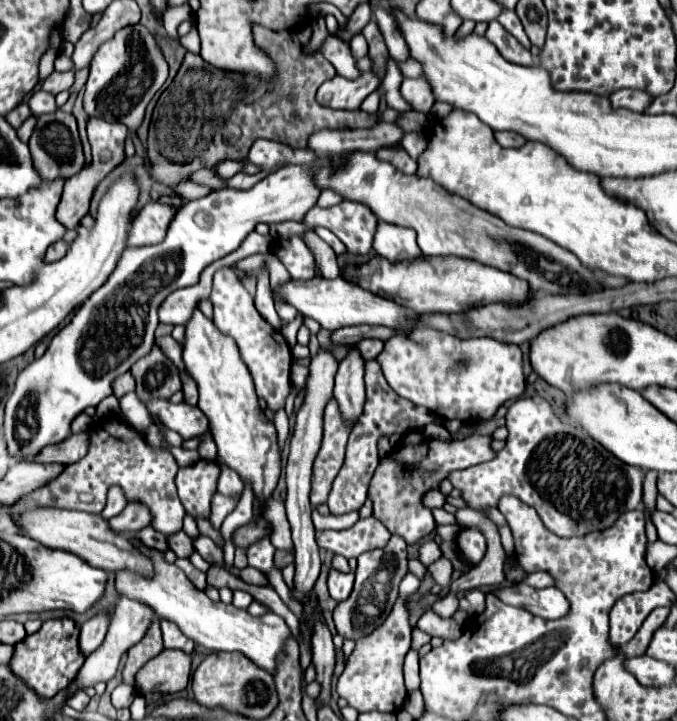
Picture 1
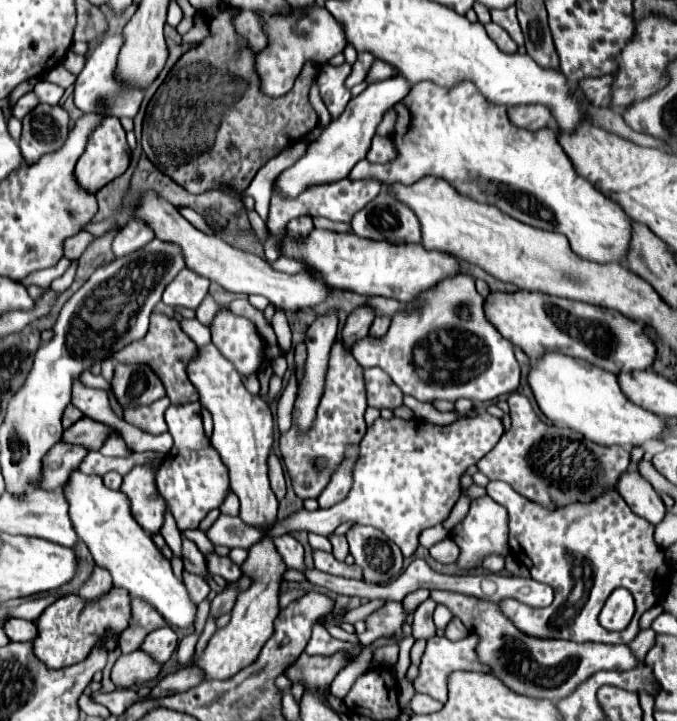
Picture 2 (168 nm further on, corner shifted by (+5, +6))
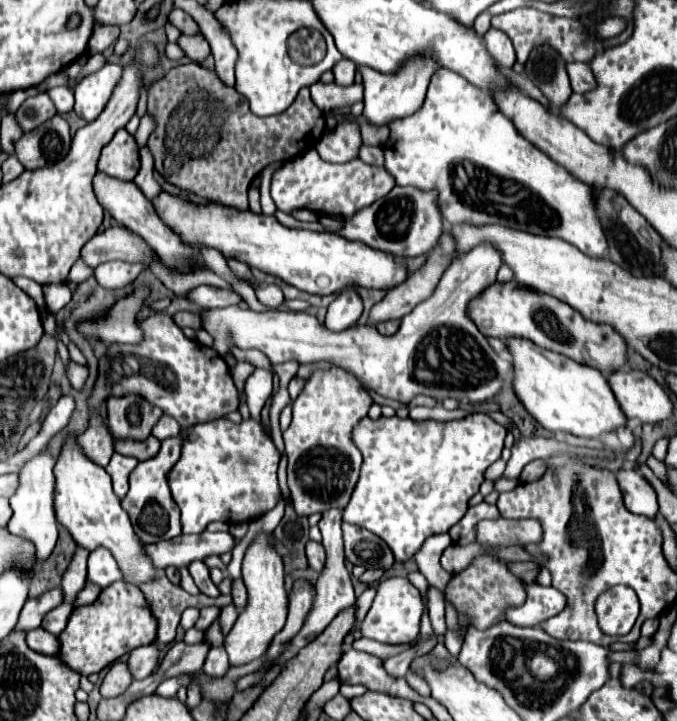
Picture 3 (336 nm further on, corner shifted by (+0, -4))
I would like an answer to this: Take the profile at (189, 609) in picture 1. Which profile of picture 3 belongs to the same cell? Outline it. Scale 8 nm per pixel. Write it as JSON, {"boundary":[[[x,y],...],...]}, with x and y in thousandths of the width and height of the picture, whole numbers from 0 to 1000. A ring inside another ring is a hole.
{"boundary":[[[100,607],[100,613],[95,616],[95,624],[89,627],[80,649],[80,660],[83,660],[83,682],[80,682],[83,716],[86,724],[95,727],[97,735],[106,741],[112,755],[133,766],[142,763],[145,757],[160,760],[171,774],[183,796],[183,804],[198,813],[210,813],[216,807],[230,804],[233,793],[222,771],[216,768],[213,755],[198,741],[192,716],[180,705],[177,691],[165,680],[162,660],[151,646],[142,646],[139,641],[130,641],[130,635],[124,635],[109,607]]]}

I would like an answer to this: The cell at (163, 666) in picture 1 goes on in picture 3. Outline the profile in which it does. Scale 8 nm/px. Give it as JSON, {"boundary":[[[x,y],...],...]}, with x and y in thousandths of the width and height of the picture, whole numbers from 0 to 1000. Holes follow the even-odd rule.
{"boundary":[[[183,915],[168,918],[165,926],[160,929],[157,940],[148,949],[148,963],[154,968],[171,968],[195,949],[195,943],[198,943],[198,938],[195,938],[189,921]]]}

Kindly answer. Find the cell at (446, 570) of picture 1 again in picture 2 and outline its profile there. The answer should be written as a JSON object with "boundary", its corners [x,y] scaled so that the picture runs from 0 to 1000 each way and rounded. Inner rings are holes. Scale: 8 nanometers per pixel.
{"boundary":[[[640,818],[637,829],[645,838],[660,840],[666,852],[675,854],[696,879],[708,882],[708,893],[702,899],[708,915],[713,915],[713,921],[719,921],[749,954],[770,965],[808,968],[814,974],[823,974],[832,971],[832,965],[849,960],[849,954],[861,943],[867,943],[885,929],[941,926],[941,913],[926,896],[873,890],[849,893],[846,888],[793,888],[790,882],[767,877],[767,871],[761,871],[761,865],[755,865],[755,860],[749,860],[743,849],[737,849],[737,838],[731,835],[660,818]]]}

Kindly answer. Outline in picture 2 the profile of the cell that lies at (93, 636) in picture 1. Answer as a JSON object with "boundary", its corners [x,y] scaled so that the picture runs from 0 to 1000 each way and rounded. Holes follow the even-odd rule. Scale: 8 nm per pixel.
{"boundary":[[[140,785],[131,804],[120,813],[117,818],[117,827],[129,829],[129,832],[143,832],[146,827],[152,827],[155,821],[161,821],[167,816],[167,807],[164,807],[164,796],[155,791],[155,788],[146,788]]]}

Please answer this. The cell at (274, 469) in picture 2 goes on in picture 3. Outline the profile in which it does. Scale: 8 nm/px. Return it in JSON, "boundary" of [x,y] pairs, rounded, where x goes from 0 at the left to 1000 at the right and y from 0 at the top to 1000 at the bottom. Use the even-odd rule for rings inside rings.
{"boundary":[[[334,580],[269,594],[269,632],[248,657],[254,691],[269,710],[269,741],[295,741],[310,724],[366,724],[417,693],[408,652],[414,627],[375,583],[346,588]]]}

